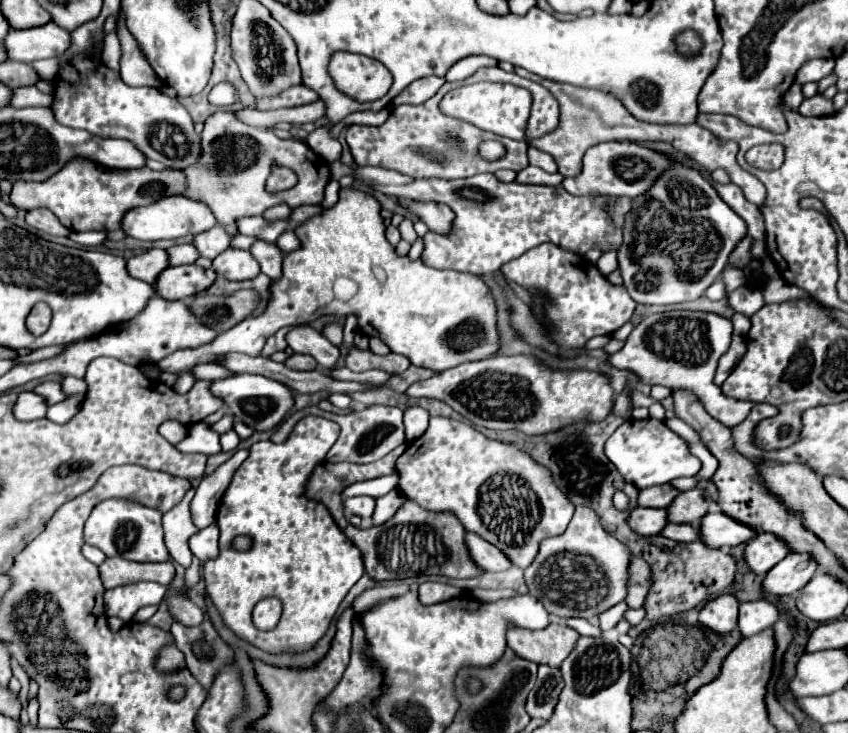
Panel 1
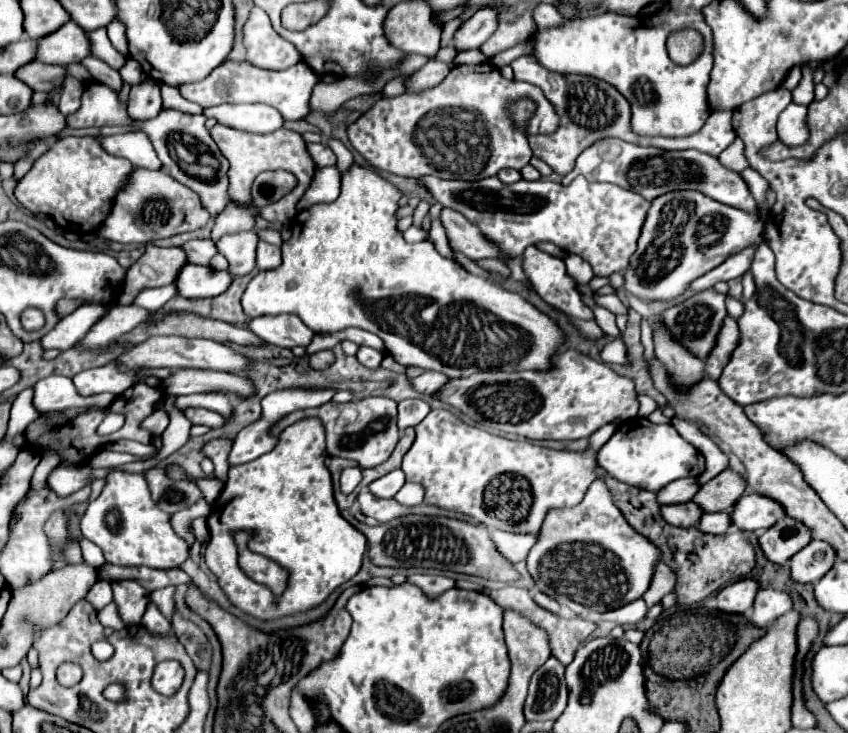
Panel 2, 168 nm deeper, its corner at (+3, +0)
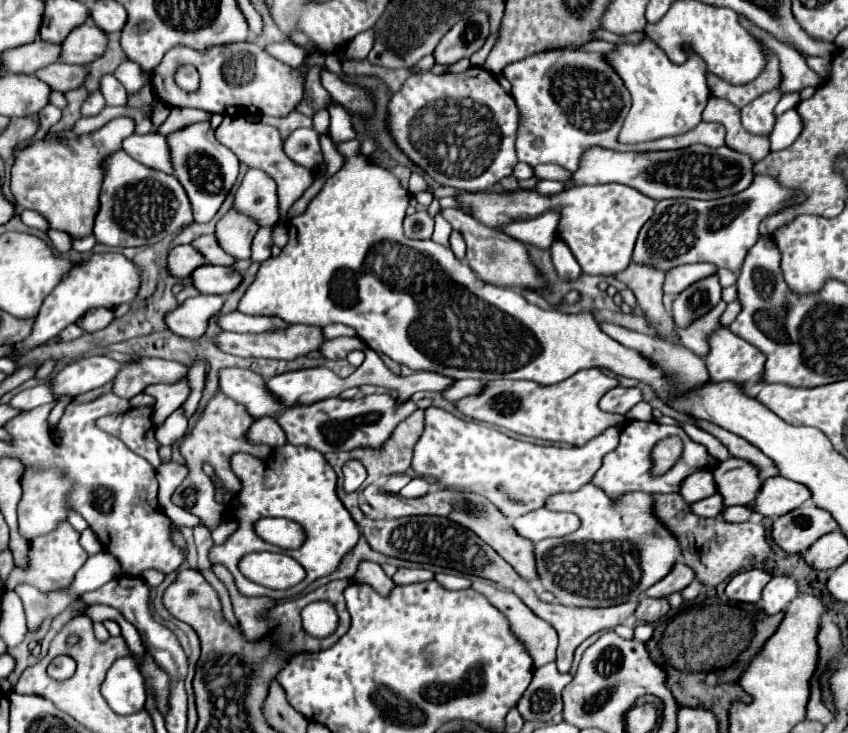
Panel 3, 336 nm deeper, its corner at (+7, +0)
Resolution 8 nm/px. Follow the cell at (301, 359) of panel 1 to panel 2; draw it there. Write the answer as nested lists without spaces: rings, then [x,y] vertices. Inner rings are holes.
[[[324,349],[324,351],[318,351],[314,355],[310,355],[310,367],[312,369],[328,369],[332,363],[334,363],[334,351],[330,349]]]

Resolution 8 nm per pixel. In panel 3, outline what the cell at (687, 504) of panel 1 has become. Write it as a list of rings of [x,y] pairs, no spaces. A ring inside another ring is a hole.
[[[734,457],[718,463],[712,473],[718,485],[718,495],[722,495],[726,507],[750,505],[762,485],[762,481],[758,479],[758,469],[748,461]]]

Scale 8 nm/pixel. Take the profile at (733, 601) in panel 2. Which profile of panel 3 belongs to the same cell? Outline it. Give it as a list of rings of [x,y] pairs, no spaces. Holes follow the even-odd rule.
[[[760,569],[736,573],[730,579],[730,583],[726,585],[726,597],[730,601],[738,601],[738,603],[758,603],[760,593],[770,579],[772,577]]]

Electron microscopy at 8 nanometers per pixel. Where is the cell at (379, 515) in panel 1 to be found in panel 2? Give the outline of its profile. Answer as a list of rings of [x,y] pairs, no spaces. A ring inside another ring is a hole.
[[[406,483],[394,497],[398,503],[414,507],[424,501],[424,487],[420,483]]]

